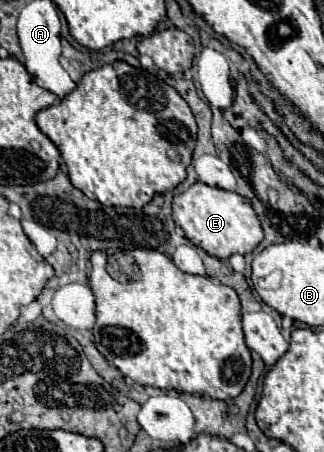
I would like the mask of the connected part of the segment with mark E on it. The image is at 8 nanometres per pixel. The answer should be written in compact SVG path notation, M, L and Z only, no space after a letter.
M193 183L189 189L173 197L173 219L193 245L217 259L227 259L233 253L251 253L263 239L259 217L249 199L205 183Z

